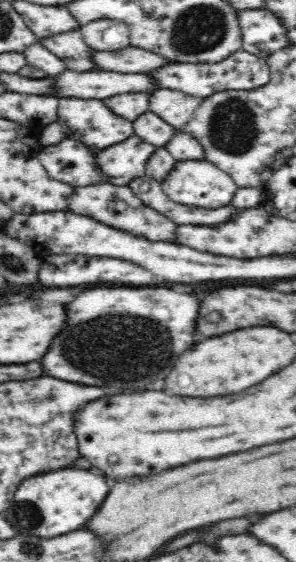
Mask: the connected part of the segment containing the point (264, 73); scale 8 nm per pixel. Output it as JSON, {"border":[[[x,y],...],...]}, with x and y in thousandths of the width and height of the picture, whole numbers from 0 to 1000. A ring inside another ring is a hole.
{"border":[[[824,89],[784,96],[777,103],[730,114],[561,114],[554,121],[514,125],[507,132],[514,132],[514,139],[527,142],[534,157],[588,157],[588,160],[615,160],[615,164],[649,167],[649,171],[669,171],[682,178],[736,162],[848,162],[892,153],[916,139],[902,107],[824,93]]]}

